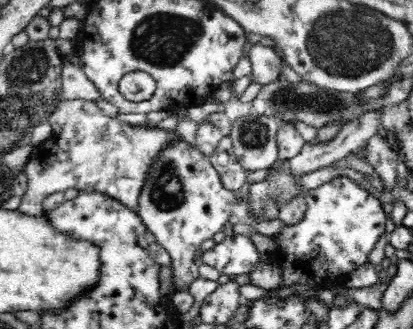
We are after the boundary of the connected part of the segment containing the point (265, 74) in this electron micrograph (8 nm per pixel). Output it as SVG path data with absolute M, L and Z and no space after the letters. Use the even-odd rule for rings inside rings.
M256 43L250 48L252 63L252 81L259 85L268 85L280 81L282 77L283 57L272 48Z

